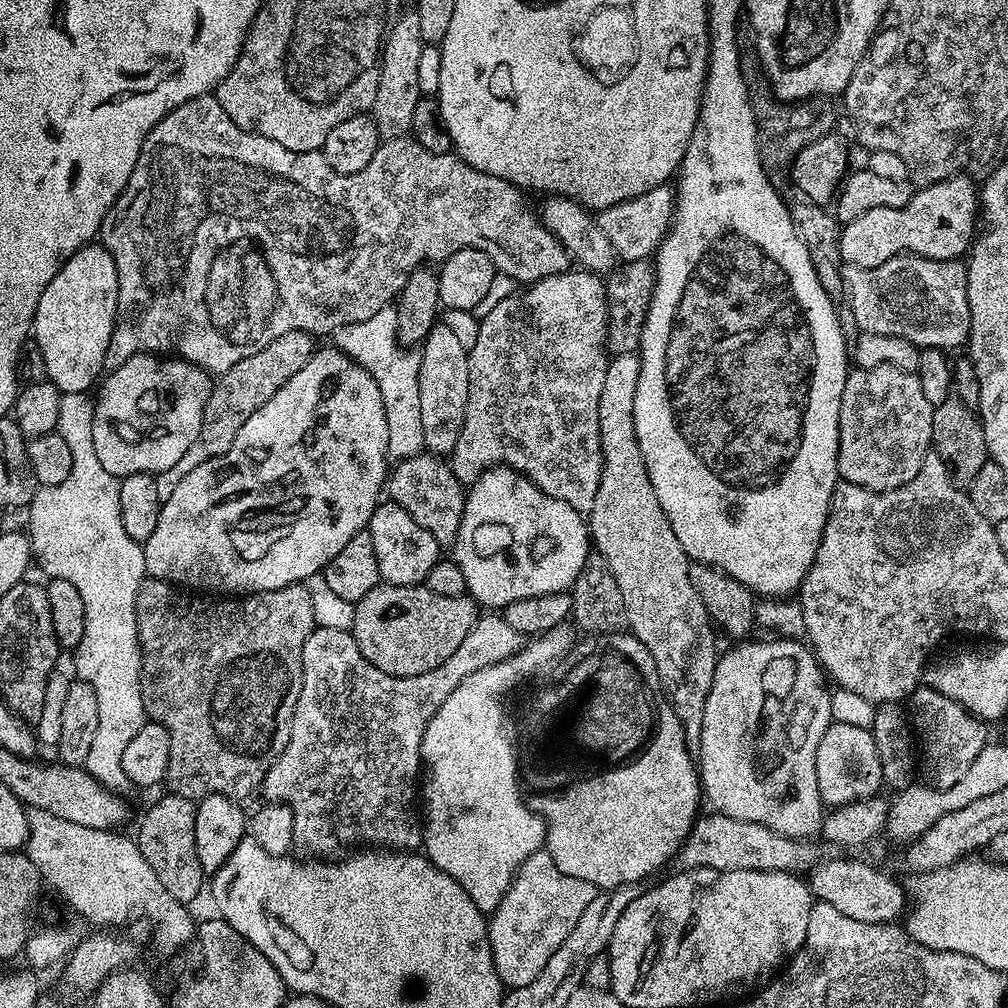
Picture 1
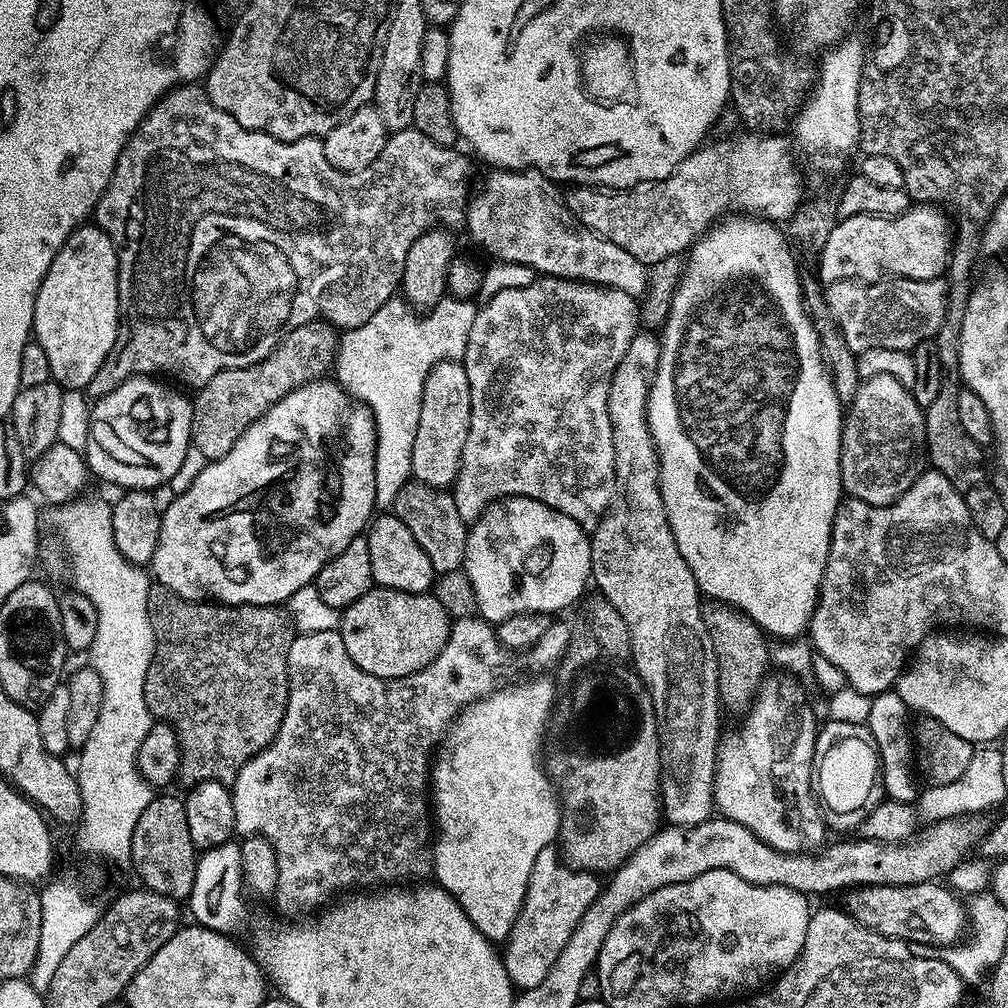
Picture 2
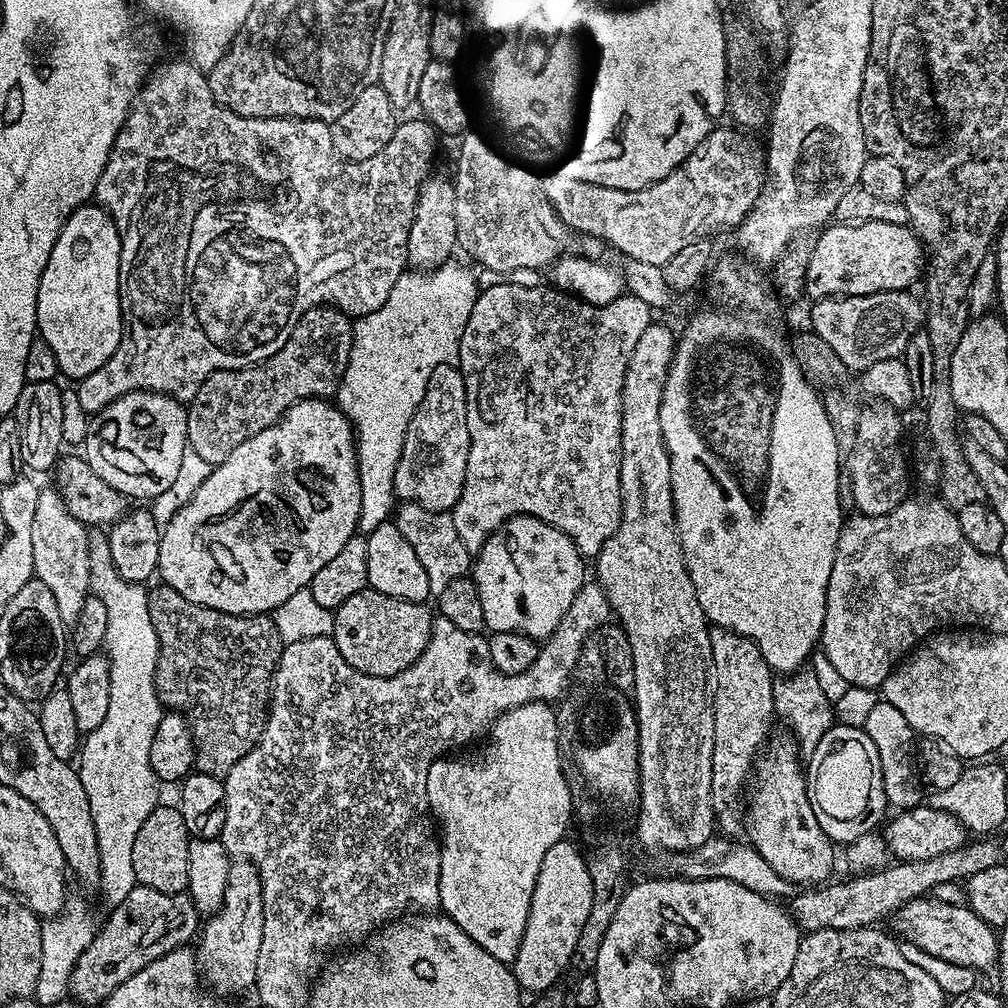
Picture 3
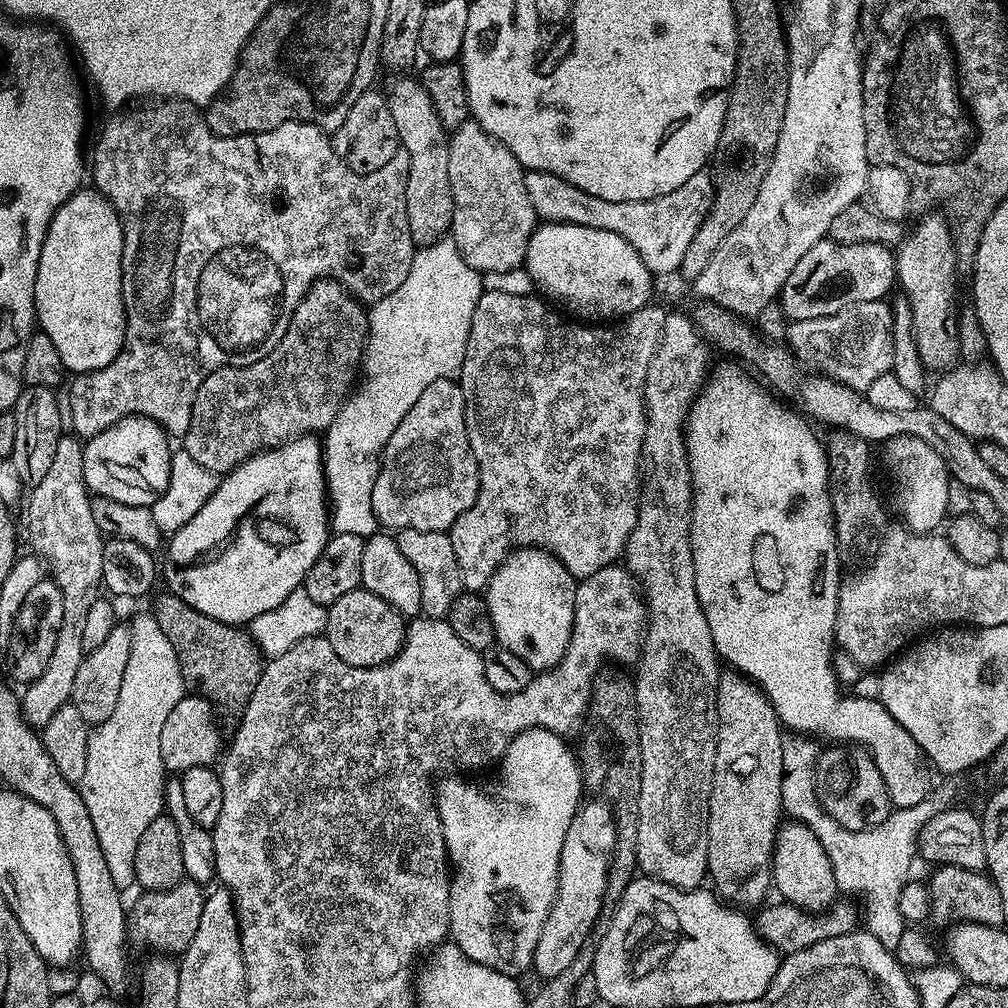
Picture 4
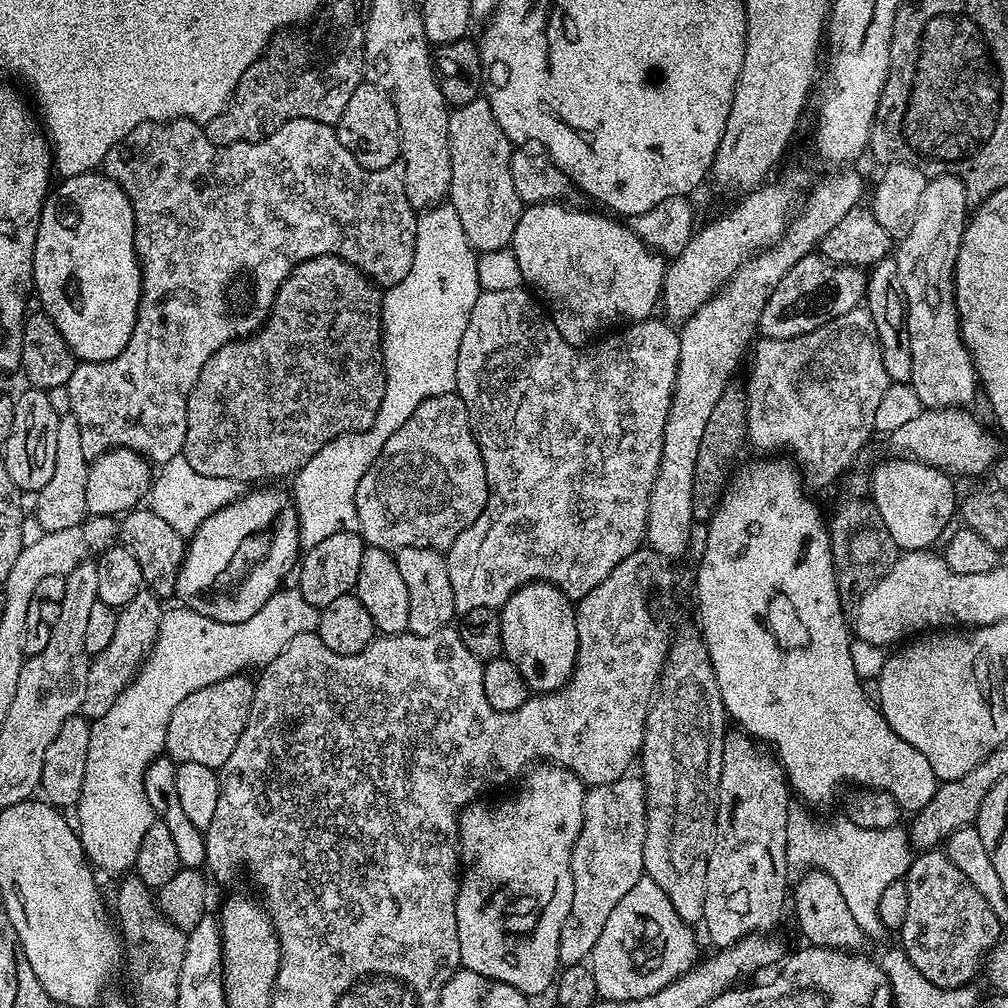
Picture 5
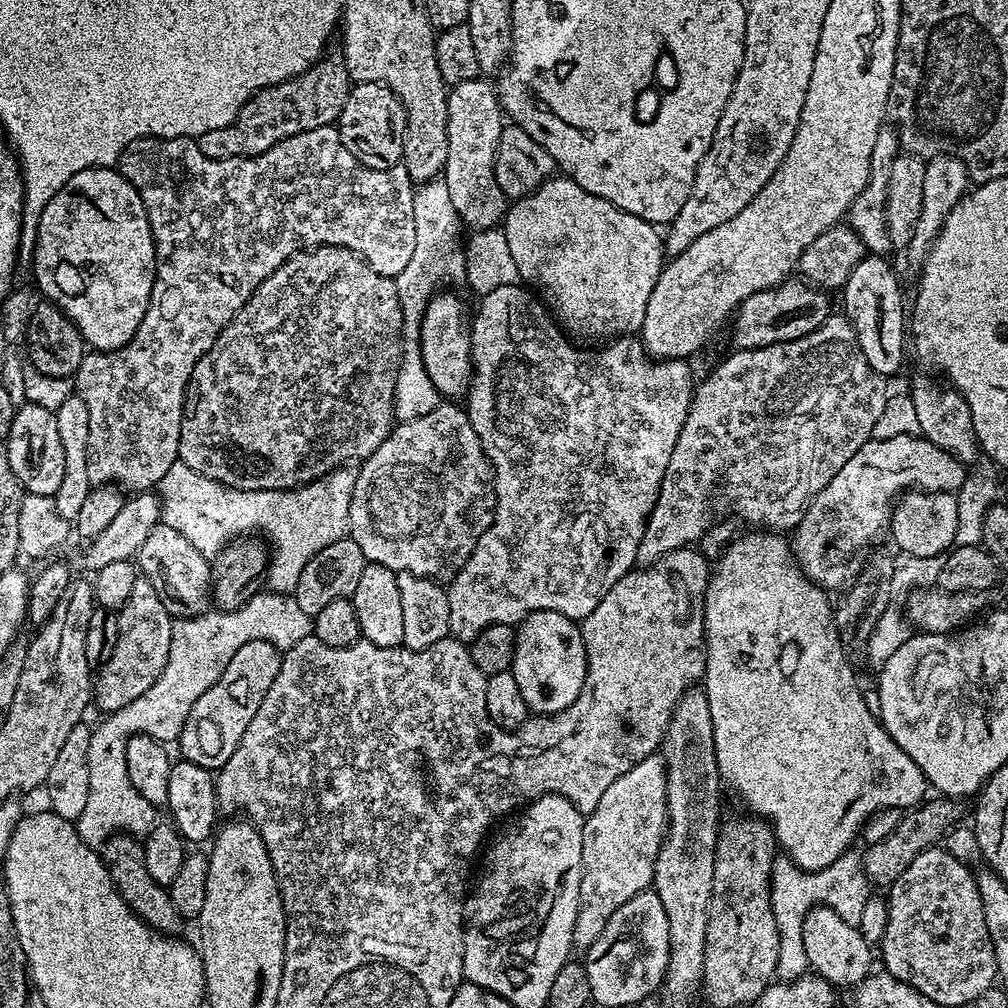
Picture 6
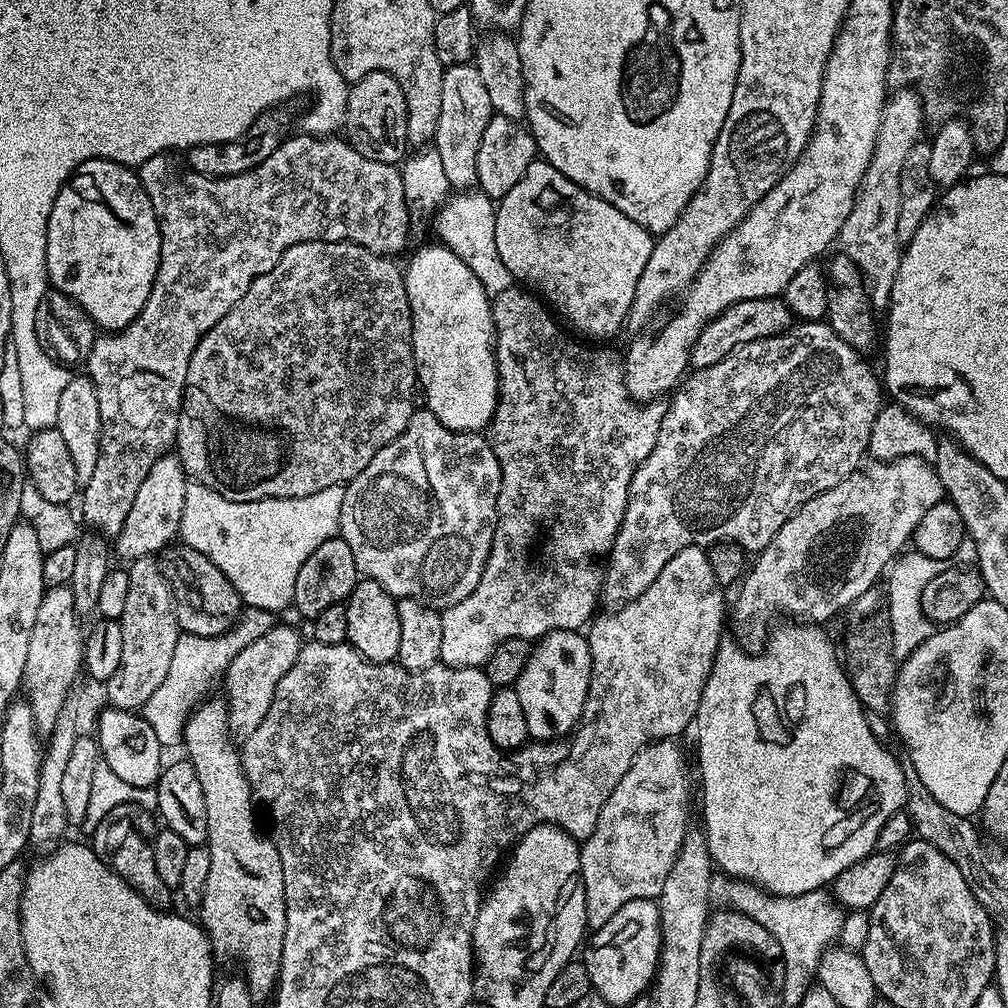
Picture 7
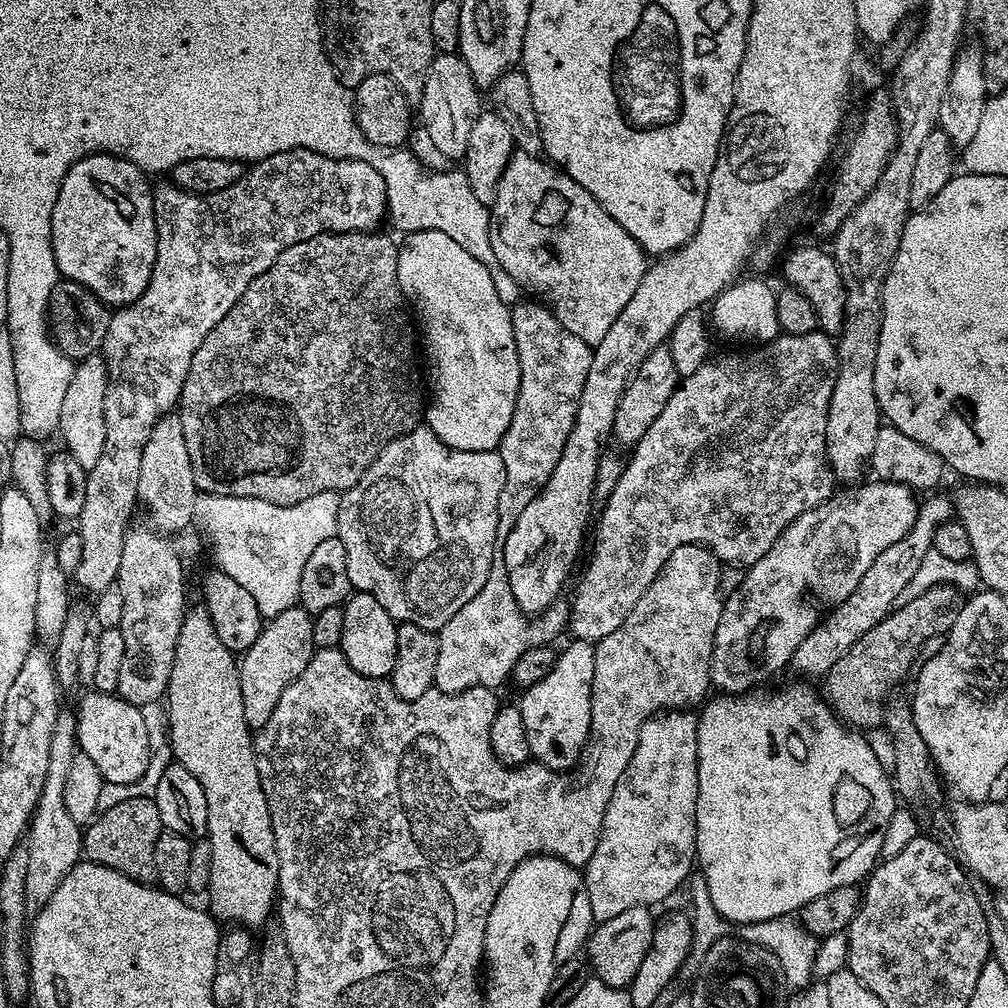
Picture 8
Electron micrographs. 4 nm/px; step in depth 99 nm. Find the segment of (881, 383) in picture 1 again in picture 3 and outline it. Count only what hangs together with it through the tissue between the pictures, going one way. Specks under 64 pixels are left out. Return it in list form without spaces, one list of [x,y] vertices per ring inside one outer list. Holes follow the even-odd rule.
[[[881,402],[872,407],[876,408],[865,407],[861,411],[858,438],[854,442],[854,450],[846,456],[846,484],[852,487],[855,511],[862,516],[890,514],[890,510],[897,508],[910,496],[908,456],[904,452],[896,452],[900,448],[900,435],[904,432],[901,413]]]

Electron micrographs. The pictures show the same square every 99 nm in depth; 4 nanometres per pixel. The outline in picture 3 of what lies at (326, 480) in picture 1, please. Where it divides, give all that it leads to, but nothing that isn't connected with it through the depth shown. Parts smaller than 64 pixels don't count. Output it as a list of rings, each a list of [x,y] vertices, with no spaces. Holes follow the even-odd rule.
[[[313,398],[310,400],[299,400],[294,406],[290,406],[284,411],[280,421],[272,424],[266,430],[254,434],[226,462],[215,465],[212,473],[198,486],[194,498],[174,514],[167,524],[163,525],[160,534],[160,567],[158,576],[168,587],[178,590],[182,598],[194,602],[198,606],[206,606],[210,610],[218,610],[226,614],[235,616],[259,616],[261,614],[272,614],[290,594],[298,594],[298,590],[308,588],[311,585],[314,574],[330,562],[330,558],[338,555],[338,550],[350,542],[352,536],[357,535],[360,522],[360,503],[362,494],[360,493],[360,469],[356,467],[356,434],[351,420],[340,411],[335,403],[324,398]]]

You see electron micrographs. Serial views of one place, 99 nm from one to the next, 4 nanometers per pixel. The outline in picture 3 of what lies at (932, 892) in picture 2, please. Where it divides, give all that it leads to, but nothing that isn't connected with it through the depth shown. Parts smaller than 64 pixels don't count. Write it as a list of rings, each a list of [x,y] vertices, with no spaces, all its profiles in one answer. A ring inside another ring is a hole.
[[[931,895],[920,896],[901,905],[890,916],[891,931],[905,944],[913,944],[942,962],[973,970],[988,968],[998,960],[998,936],[993,925],[987,924],[978,914],[964,904],[951,904],[933,899]]]

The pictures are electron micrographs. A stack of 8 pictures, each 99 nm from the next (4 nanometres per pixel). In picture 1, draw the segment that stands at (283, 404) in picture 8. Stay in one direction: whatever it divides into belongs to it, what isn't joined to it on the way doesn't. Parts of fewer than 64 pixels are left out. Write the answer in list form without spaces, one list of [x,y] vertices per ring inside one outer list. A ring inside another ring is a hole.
[[[290,330],[280,337],[274,338],[270,346],[262,346],[258,354],[250,354],[250,358],[242,358],[242,362],[234,362],[230,370],[219,373],[215,377],[212,393],[206,402],[206,410],[202,414],[202,430],[199,443],[206,446],[206,454],[210,456],[224,456],[230,446],[234,446],[234,438],[238,438],[238,430],[250,419],[250,414],[262,410],[302,366],[314,351],[313,337],[306,332]]]

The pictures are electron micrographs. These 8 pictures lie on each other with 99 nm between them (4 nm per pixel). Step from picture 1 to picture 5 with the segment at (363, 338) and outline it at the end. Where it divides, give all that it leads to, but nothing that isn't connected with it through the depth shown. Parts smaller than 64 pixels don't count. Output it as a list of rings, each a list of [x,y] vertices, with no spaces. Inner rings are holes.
[[[441,202],[419,213],[414,262],[410,262],[406,278],[391,285],[380,301],[380,349],[384,355],[386,378],[386,394],[382,398],[382,406],[378,406],[378,414],[365,432],[347,432],[326,442],[326,446],[322,446],[322,450],[318,450],[318,454],[314,454],[314,458],[310,458],[310,462],[306,462],[295,473],[296,485],[290,491],[290,496],[294,501],[296,515],[300,517],[300,543],[305,549],[318,546],[318,542],[330,538],[330,534],[357,531],[358,482],[362,474],[370,470],[390,434],[394,434],[394,430],[398,430],[398,426],[402,426],[406,418],[410,418],[410,414],[414,414],[414,410],[426,402],[426,398],[440,392],[456,392],[458,346],[462,342],[462,334],[466,334],[466,322],[470,322],[470,310],[474,310],[474,302],[478,302],[482,291],[478,282],[477,259],[477,253],[466,238],[466,230],[462,230],[462,222],[458,222],[458,214],[451,202]]]

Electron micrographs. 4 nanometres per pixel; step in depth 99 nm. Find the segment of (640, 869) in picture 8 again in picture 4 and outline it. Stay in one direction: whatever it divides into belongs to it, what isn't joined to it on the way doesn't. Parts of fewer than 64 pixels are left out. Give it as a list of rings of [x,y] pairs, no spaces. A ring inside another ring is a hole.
[[[592,798],[581,803],[576,809],[576,816],[570,822],[570,830],[566,830],[566,838],[562,838],[562,858],[560,859],[560,877],[558,878],[558,890],[556,901],[546,918],[546,926],[542,926],[542,934],[538,938],[538,946],[534,950],[532,968],[540,975],[540,978],[549,980],[554,974],[562,974],[570,962],[574,962],[578,950],[593,935],[592,927],[596,924],[600,912],[605,911],[604,891],[606,890],[606,878],[610,867],[610,853],[616,845],[616,819],[612,808],[605,800]]]

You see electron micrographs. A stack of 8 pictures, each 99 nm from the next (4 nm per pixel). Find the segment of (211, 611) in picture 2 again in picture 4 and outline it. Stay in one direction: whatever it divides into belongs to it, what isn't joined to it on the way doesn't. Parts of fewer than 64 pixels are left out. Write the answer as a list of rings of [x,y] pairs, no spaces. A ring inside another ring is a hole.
[[[171,594],[163,595],[156,600],[154,615],[162,634],[166,634],[166,638],[170,638],[170,646],[174,646],[180,673],[185,681],[189,685],[200,684],[199,695],[221,713],[243,713],[254,686],[258,686],[258,678],[264,672],[266,663],[251,631],[218,622],[194,610],[194,606],[182,602],[182,598]]]

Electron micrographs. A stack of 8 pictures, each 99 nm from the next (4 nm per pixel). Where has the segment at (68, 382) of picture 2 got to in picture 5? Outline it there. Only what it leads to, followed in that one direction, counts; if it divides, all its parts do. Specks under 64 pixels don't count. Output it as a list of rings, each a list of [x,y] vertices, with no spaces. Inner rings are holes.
[[[103,171],[83,172],[77,176],[70,176],[59,181],[55,187],[49,191],[48,197],[44,199],[44,205],[40,211],[40,221],[36,231],[36,241],[34,242],[34,258],[32,259],[32,283],[34,285],[34,296],[40,299],[39,307],[45,316],[54,322],[58,328],[58,334],[66,340],[66,346],[76,355],[80,362],[106,362],[112,360],[130,342],[130,334],[134,334],[134,322],[136,321],[136,311],[140,305],[140,260],[136,257],[136,247],[134,246],[134,210],[130,206],[130,200],[120,186],[104,175]]]

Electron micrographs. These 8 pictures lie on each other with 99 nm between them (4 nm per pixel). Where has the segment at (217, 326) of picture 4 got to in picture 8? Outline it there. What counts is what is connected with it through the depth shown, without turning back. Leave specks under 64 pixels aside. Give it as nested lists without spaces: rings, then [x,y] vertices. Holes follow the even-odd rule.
[[[295,148],[289,152],[274,154],[270,158],[253,163],[245,171],[244,177],[238,182],[234,182],[234,186],[226,186],[226,190],[201,194],[199,192],[187,192],[171,182],[155,185],[152,194],[152,205],[154,206],[154,218],[156,219],[156,257],[154,258],[154,270],[150,274],[150,282],[142,295],[132,304],[117,307],[112,312],[110,327],[106,329],[106,338],[102,349],[104,365],[108,371],[106,446],[102,446],[102,458],[98,458],[98,466],[87,469],[86,502],[82,506],[78,517],[78,523],[80,523],[78,531],[82,538],[82,562],[74,574],[75,587],[77,584],[78,587],[92,592],[91,594],[105,592],[107,588],[111,588],[116,584],[118,566],[122,566],[124,535],[127,534],[130,527],[128,519],[132,516],[132,507],[137,507],[138,504],[142,450],[150,438],[150,430],[154,430],[156,421],[161,416],[169,415],[179,405],[180,391],[186,382],[186,374],[190,370],[190,362],[194,358],[198,346],[202,346],[206,334],[210,334],[210,330],[214,330],[214,326],[218,326],[218,322],[222,322],[222,318],[226,318],[226,314],[230,314],[234,302],[238,302],[238,298],[242,298],[246,286],[250,286],[250,282],[254,282],[254,278],[258,278],[266,270],[270,270],[270,266],[274,266],[276,259],[290,246],[294,246],[298,242],[306,242],[310,238],[319,236],[322,232],[370,232],[379,229],[381,227],[379,224],[385,223],[386,220],[388,195],[386,194],[386,186],[384,185],[382,174],[378,174],[378,170],[373,163],[367,160],[335,160],[305,148]]]

